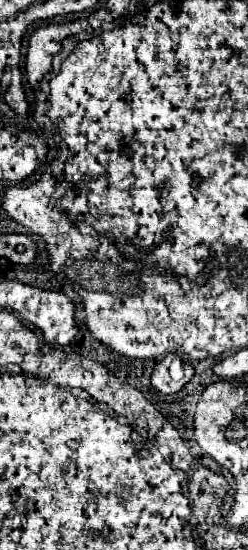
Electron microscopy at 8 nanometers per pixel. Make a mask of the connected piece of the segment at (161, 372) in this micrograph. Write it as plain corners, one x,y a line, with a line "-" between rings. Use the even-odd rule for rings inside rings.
170,353
152,372
152,386
162,394
174,394
190,381
192,374
191,365
187,365
177,354

